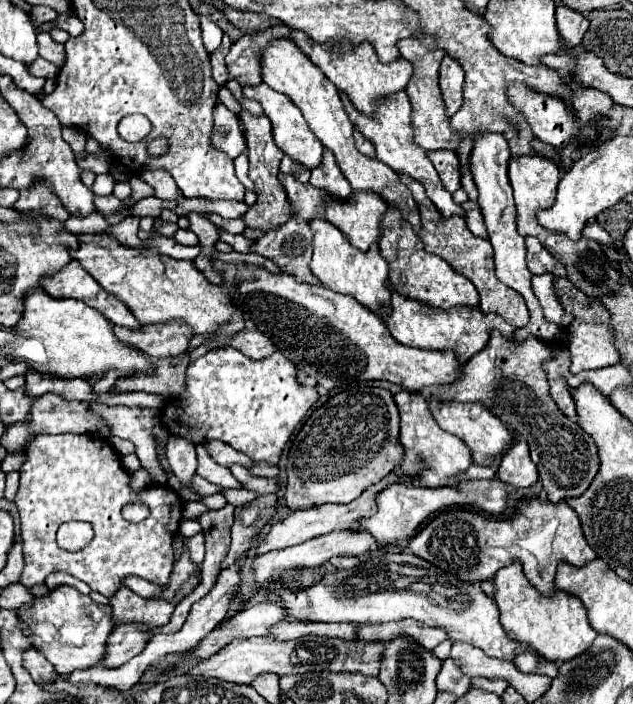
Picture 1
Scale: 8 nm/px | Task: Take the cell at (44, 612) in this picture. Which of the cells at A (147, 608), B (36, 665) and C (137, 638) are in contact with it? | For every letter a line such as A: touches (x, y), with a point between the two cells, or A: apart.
A: touches (112, 615)
B: touches (46, 658)
C: touches (105, 645)

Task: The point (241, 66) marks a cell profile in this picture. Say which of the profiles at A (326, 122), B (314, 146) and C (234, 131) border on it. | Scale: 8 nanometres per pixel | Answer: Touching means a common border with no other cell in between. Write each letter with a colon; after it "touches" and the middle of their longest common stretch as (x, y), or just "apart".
A: touches (265, 46)
B: touches (252, 85)
C: apart

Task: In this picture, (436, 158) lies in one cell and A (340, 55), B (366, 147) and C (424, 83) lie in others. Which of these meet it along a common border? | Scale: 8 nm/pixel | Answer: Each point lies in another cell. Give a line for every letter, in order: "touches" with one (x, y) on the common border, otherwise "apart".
A: apart
B: apart
C: touches (441, 149)

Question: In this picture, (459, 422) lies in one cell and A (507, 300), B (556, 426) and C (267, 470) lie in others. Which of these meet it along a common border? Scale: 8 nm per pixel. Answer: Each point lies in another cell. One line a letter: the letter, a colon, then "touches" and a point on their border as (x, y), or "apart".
A: apart
B: touches (472, 401)
C: apart

